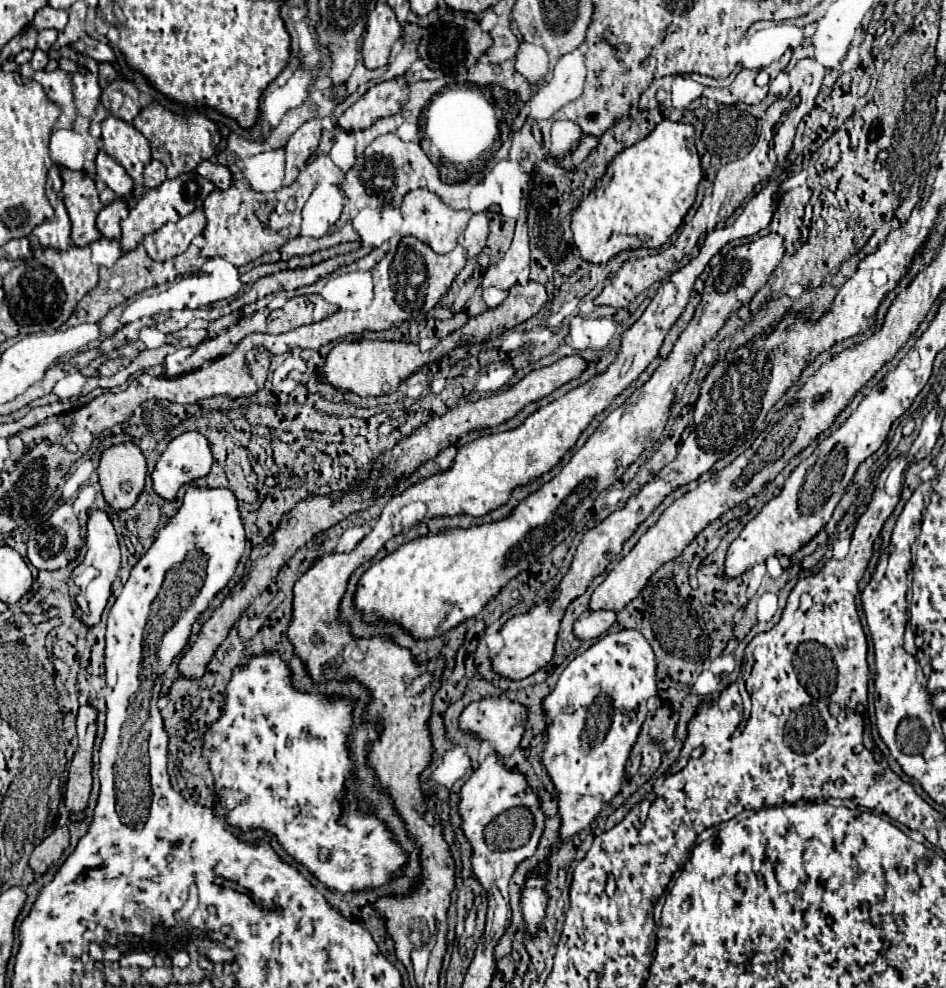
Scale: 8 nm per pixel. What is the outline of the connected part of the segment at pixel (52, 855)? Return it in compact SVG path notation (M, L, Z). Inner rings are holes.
M67 827L55 829L49 837L45 837L41 841L41 845L37 845L33 849L31 857L29 857L29 867L33 869L33 873L35 875L47 873L47 869L61 859L61 855L63 855L67 845L69 845L69 831L67 831Z

